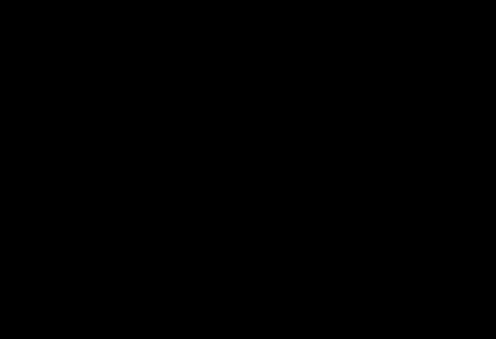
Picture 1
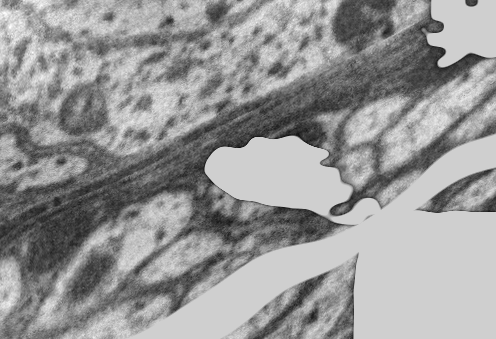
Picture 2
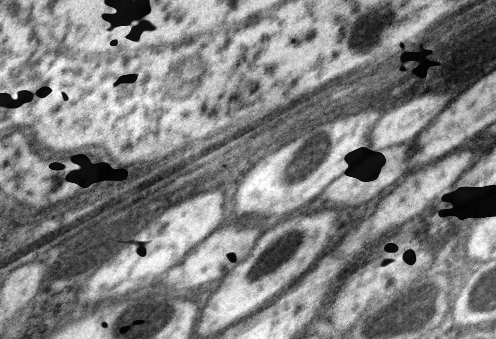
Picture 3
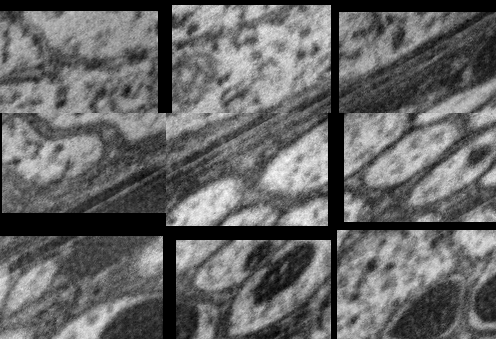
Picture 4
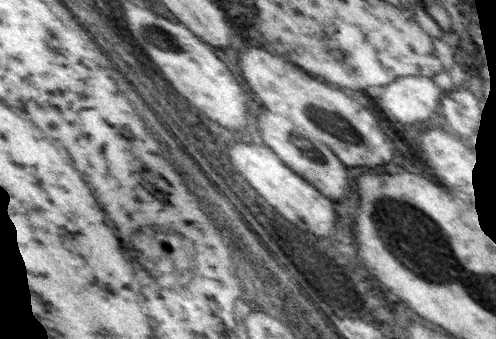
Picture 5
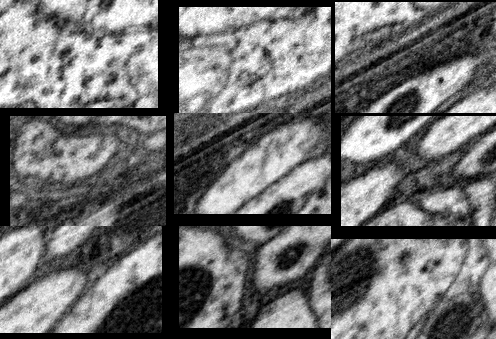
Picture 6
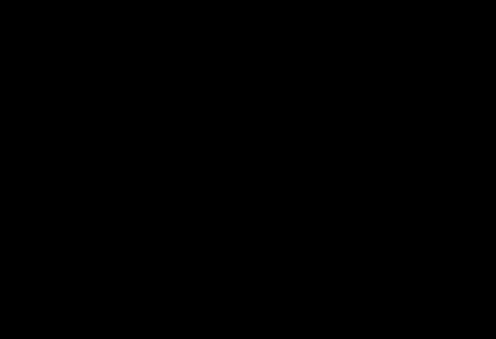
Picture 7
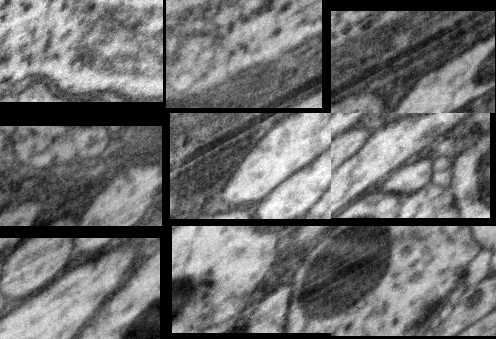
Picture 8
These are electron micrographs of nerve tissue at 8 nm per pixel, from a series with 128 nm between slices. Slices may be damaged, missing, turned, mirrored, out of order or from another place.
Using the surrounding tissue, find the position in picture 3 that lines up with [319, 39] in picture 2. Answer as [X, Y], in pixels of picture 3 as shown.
[327, 55]

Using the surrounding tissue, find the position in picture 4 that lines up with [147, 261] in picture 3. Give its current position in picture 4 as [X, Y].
[144, 271]

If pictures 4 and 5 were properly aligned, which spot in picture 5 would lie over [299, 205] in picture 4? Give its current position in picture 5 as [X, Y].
[274, 110]

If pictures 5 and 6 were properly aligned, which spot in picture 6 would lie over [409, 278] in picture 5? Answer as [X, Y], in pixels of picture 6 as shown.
[107, 300]

